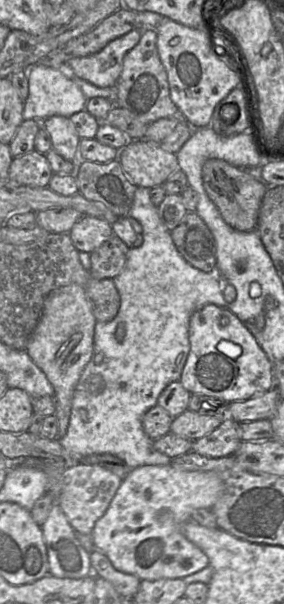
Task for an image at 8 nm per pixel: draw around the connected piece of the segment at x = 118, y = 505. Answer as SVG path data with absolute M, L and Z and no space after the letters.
M143 465L132 469L128 475L122 480L120 487L117 489L108 509L104 515L98 519L92 531L92 539L95 549L104 553L115 569L120 572L137 576L140 580L157 580L162 578L184 578L190 574L198 572L209 565L207 555L194 543L189 541L182 533L182 526L191 519L191 514L195 509L207 508L211 509L216 503L224 489L223 480L214 471L184 471L168 465Z

